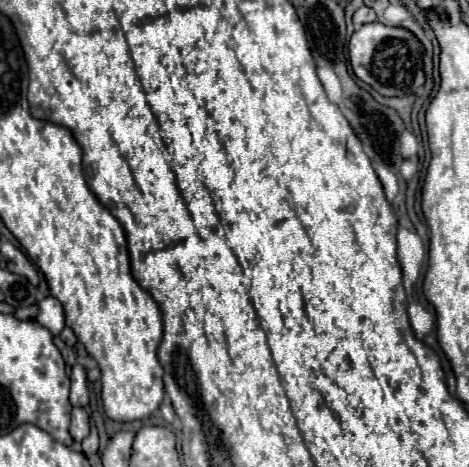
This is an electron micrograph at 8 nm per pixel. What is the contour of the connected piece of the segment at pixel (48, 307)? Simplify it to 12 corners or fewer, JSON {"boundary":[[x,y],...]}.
{"boundary":[[54,296],[38,302],[38,324],[52,334],[64,328],[64,310]]}

